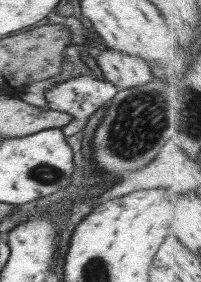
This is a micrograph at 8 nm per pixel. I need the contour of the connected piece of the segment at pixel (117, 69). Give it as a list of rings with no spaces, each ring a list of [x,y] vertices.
[[[109,47],[103,48],[96,57],[96,63],[104,80],[110,82],[117,91],[144,86],[156,73],[136,56],[128,56]]]

